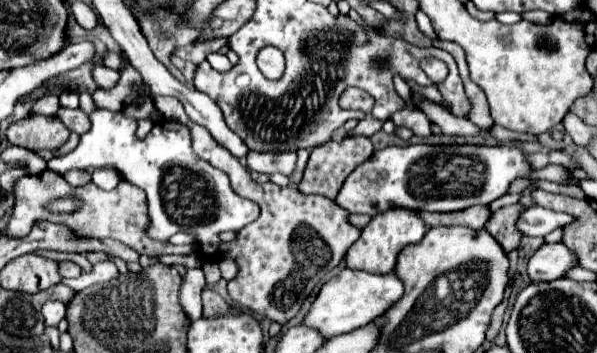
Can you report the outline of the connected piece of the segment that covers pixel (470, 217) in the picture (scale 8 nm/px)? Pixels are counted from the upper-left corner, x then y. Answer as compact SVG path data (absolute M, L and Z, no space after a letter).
M476 205L476 207L468 207L464 211L454 211L454 213L420 211L418 215L422 217L422 221L426 223L428 229L438 227L438 225L464 225L464 227L472 227L472 229L482 229L486 219L490 217L490 211L484 205Z

